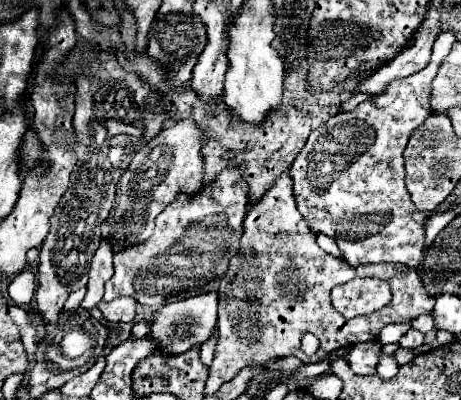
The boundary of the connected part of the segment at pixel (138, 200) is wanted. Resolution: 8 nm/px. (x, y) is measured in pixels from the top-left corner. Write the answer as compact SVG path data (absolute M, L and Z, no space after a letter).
M179 120L173 128L161 130L147 146L143 146L117 184L117 208L113 210L113 220L103 222L113 226L103 226L103 236L111 236L113 242L121 246L147 240L155 226L155 216L175 200L179 192L195 194L203 186L203 146L205 136L193 120Z

